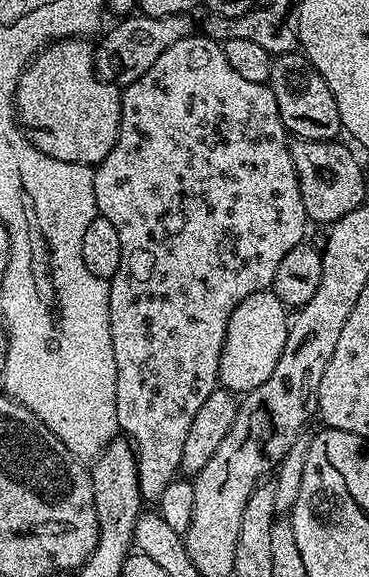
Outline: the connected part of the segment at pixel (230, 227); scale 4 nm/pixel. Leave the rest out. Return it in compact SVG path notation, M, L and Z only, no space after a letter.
M206 35L182 37L180 41L173 43L173 47L169 47L161 54L149 71L145 71L135 82L128 84L122 90L121 96L123 106L121 107L121 123L119 124L117 143L113 147L113 151L109 151L109 155L105 155L103 162L94 166L95 182L93 183L93 191L95 192L97 207L99 208L98 216L109 219L109 223L113 223L113 227L117 230L117 236L121 238L121 263L117 266L117 271L114 275L109 278L111 286L111 294L109 295L109 327L111 328L111 338L113 339L113 359L117 363L117 423L122 436L131 442L135 451L139 496L144 502L151 501L151 503L155 503L158 502L161 491L165 491L165 487L169 487L169 483L176 480L177 474L180 472L181 455L185 451L185 439L189 439L189 427L193 427L193 415L197 415L197 410L200 409L201 403L205 403L205 399L209 399L211 392L219 385L219 356L225 343L225 331L229 323L229 315L233 315L233 311L237 307L237 303L241 303L241 299L245 299L262 289L270 289L273 283L273 275L277 275L277 266L280 265L281 259L285 259L285 255L289 255L289 251L293 251L293 247L297 247L304 240L303 232L306 231L307 225L309 226L309 218L305 211L305 203L301 199L301 187L297 179L297 171L293 167L289 134L283 126L283 120L277 107L277 99L273 99L273 91L270 84L253 83L250 79L244 79L239 72L233 71L233 67L229 67L229 59L225 59L225 51L220 42Z

